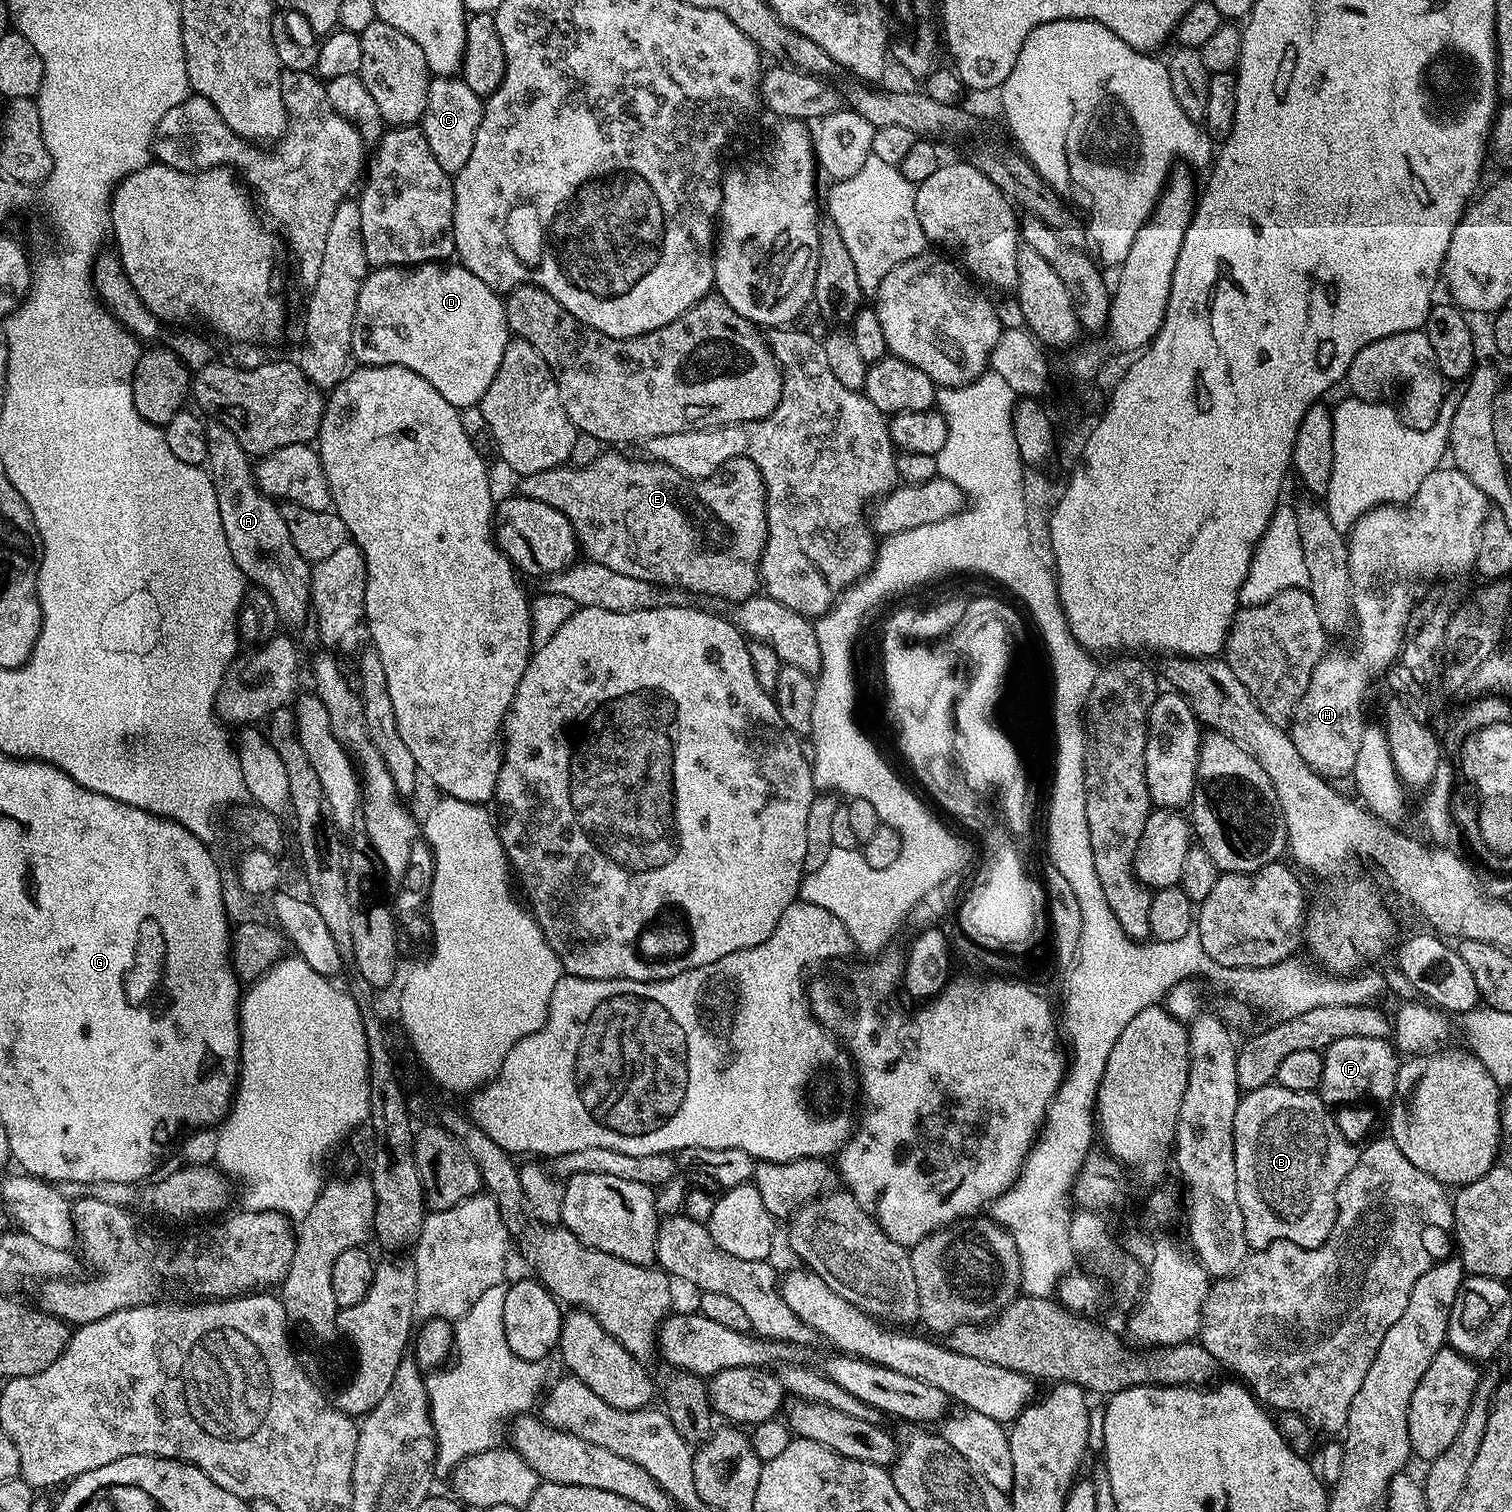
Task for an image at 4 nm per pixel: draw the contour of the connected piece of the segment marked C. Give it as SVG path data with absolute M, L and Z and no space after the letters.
M438 76L429 79L426 110L422 117L422 131L426 142L430 142L430 150L434 158L438 158L438 166L449 174L455 174L466 166L470 158L470 150L474 150L474 134L478 134L478 126L482 122L485 101L462 78L456 76Z

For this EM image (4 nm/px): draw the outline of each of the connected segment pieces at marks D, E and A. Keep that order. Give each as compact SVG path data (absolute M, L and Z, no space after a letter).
M433 262L419 266L380 266L369 271L362 282L362 290L358 294L358 310L354 314L354 338L352 339L352 360L357 365L386 366L397 364L406 370L414 370L446 402L450 402L458 410L465 410L479 405L486 394L490 382L494 382L494 374L498 374L498 366L502 362L502 354L510 339L504 300L482 278L478 278L469 268L455 266L444 268L443 263Z
M604 450L604 453L593 464L588 464L585 468L561 466L523 477L519 481L519 495L544 502L546 505L554 507L555 510L561 511L569 519L570 526L573 527L579 551L583 555L585 552L588 555L585 557L591 563L610 566L610 570L618 570L618 574L626 574L630 578L642 578L642 582L658 584L665 588L675 588L685 594L693 592L696 596L717 596L720 600L728 600L727 602L748 600L757 595L762 584L759 570L760 556L764 553L764 543L768 541L768 495L764 493L764 479L753 460L739 456L728 460L713 476L708 476L705 480L690 480L668 464L659 463L651 458L631 460L630 457L619 456L616 452L619 451Z
M212 422L207 425L207 430L206 471L212 478L214 494L218 498L218 514L222 518L222 530L226 530L230 554L245 581L255 582L268 591L281 621L285 625L300 624L310 616L313 565L294 547L294 538L290 538L290 530L286 530L277 501L265 496L256 485L253 457L226 426Z

